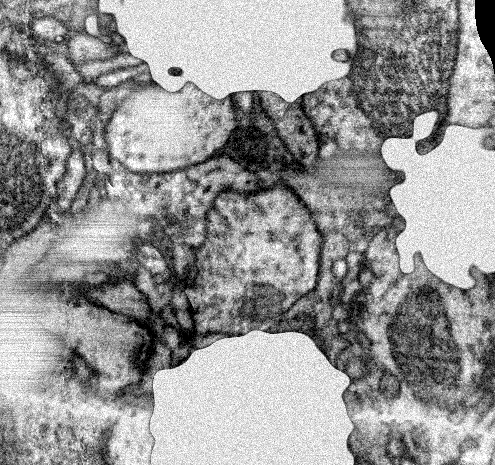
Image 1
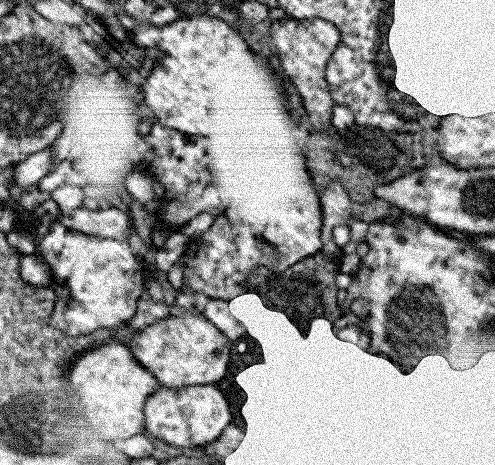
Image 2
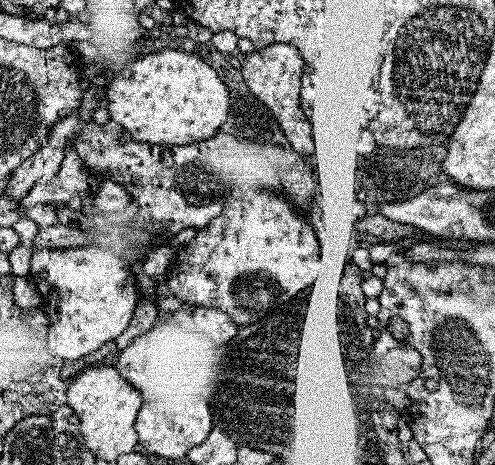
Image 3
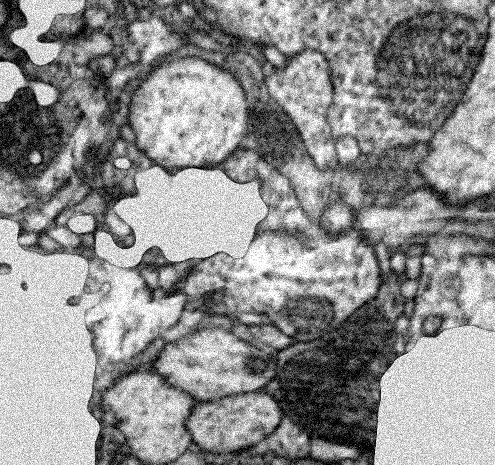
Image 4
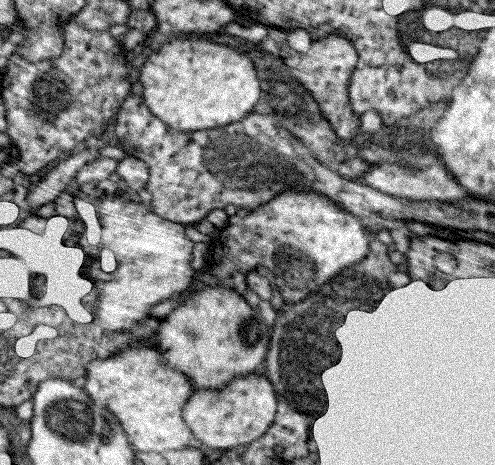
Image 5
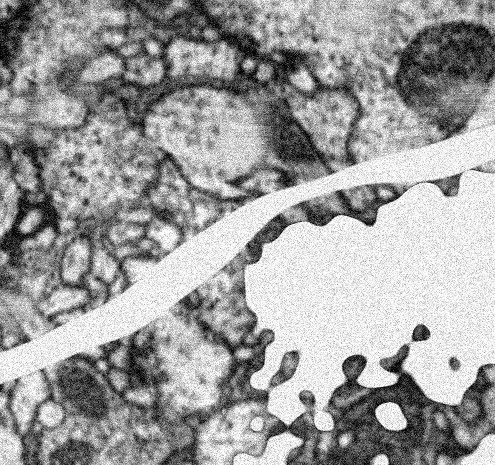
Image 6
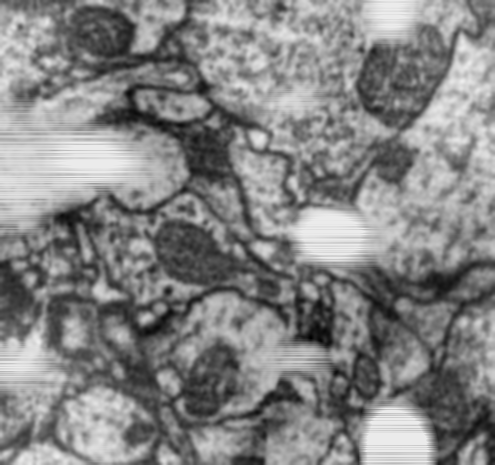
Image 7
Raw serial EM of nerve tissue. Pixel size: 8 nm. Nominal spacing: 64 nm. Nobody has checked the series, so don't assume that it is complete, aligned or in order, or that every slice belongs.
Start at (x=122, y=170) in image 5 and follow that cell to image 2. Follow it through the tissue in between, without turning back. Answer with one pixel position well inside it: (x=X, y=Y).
(x=138, y=184)

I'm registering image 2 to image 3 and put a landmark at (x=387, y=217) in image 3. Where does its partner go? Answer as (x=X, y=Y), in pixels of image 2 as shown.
(x=366, y=194)

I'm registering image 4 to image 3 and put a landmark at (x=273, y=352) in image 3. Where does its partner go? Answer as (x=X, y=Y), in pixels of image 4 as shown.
(x=339, y=359)

